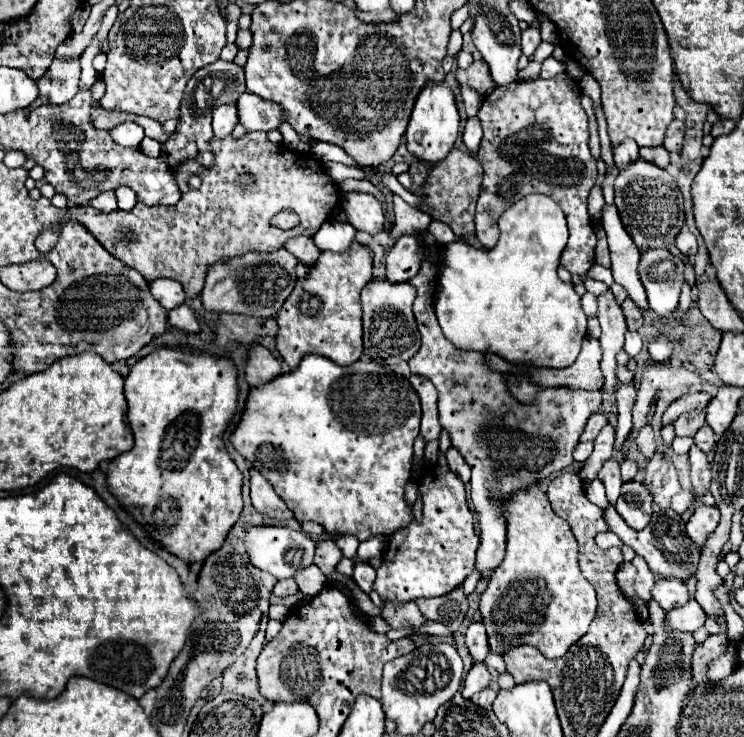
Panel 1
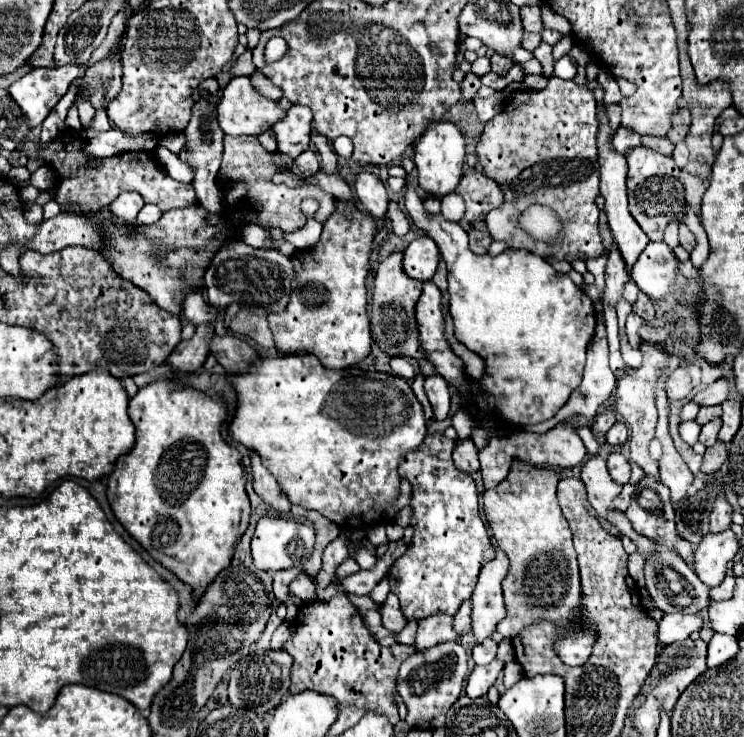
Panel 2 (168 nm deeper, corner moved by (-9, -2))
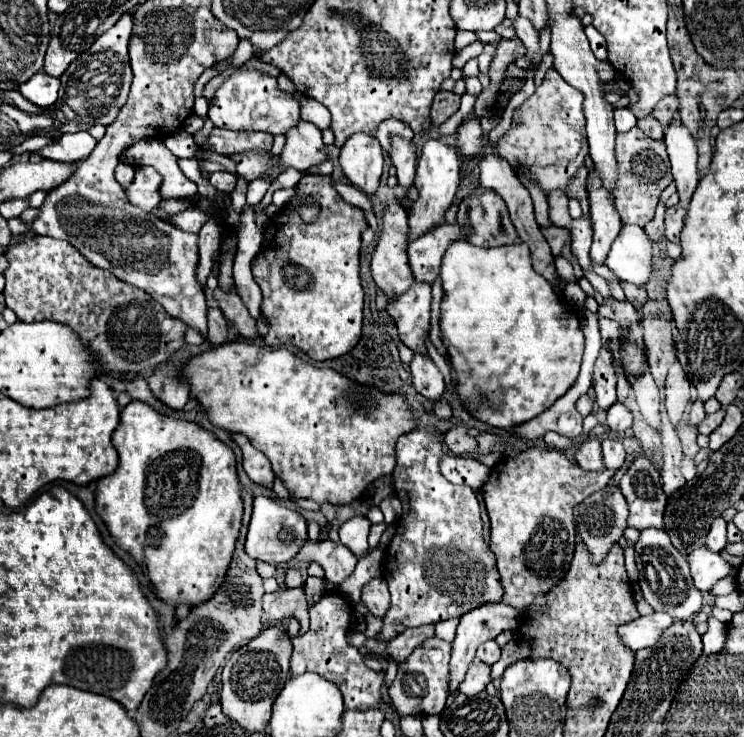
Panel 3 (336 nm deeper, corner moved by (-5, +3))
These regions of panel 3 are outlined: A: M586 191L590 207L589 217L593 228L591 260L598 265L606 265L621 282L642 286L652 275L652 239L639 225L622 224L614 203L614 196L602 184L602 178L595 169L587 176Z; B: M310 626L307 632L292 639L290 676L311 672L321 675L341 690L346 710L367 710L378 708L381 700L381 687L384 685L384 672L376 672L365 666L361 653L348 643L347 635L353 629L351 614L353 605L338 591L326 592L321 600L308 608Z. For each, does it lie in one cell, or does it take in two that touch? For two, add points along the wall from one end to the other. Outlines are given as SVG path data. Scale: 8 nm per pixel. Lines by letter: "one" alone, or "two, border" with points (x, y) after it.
A: two, border (622, 224), (616, 237), (610, 244), (604, 264)
B: one

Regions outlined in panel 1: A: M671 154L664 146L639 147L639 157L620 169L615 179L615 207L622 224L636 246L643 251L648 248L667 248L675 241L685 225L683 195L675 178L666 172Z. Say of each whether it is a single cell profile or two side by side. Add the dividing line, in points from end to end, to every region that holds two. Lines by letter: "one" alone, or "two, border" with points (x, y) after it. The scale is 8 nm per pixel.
A: two, border (639, 157), (641, 156), (665, 168)

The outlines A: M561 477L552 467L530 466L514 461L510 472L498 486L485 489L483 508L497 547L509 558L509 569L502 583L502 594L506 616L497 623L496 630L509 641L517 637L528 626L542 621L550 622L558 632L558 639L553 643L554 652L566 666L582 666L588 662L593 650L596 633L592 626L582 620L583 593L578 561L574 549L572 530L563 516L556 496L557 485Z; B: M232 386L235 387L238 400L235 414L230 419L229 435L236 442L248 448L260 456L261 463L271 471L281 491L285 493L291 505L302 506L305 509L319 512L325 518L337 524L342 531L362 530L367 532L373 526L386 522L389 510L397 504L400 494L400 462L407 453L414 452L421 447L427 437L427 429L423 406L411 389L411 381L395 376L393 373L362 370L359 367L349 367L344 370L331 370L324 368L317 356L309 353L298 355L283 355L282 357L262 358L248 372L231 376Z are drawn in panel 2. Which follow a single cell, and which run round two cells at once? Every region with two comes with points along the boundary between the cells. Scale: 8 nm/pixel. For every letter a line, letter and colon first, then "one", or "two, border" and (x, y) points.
A: one
B: one

